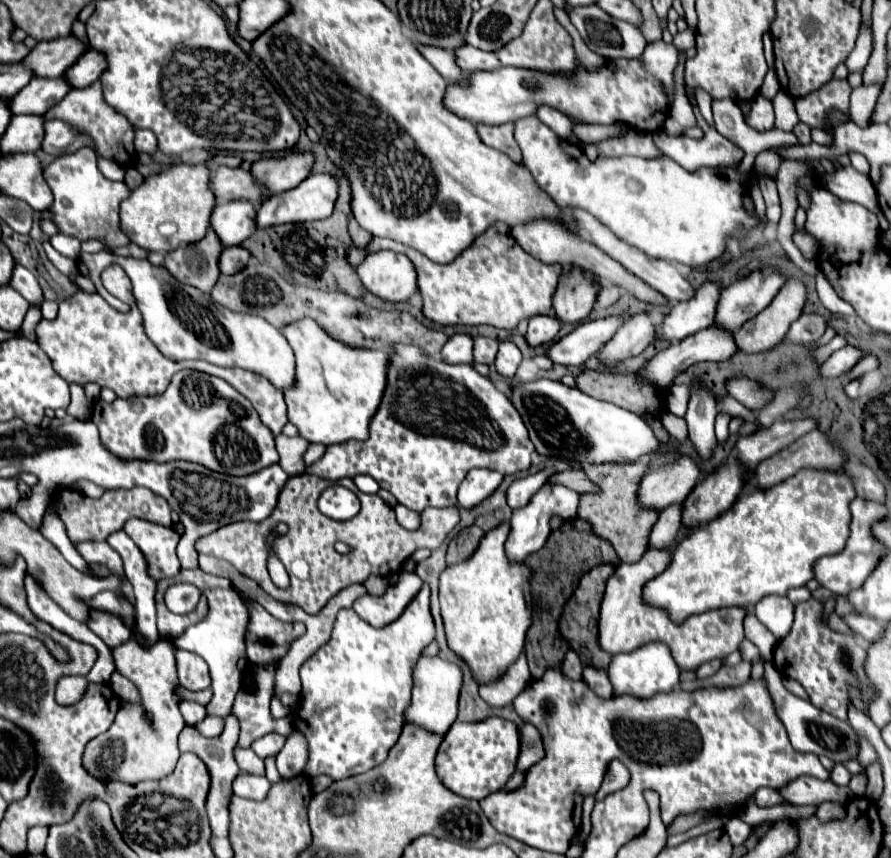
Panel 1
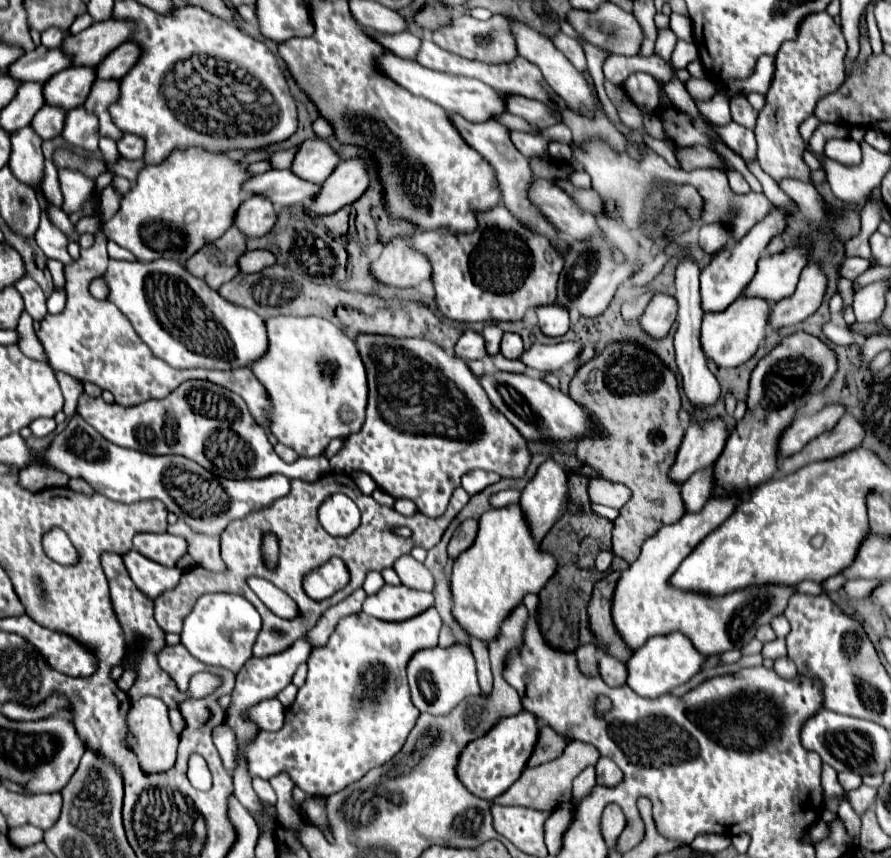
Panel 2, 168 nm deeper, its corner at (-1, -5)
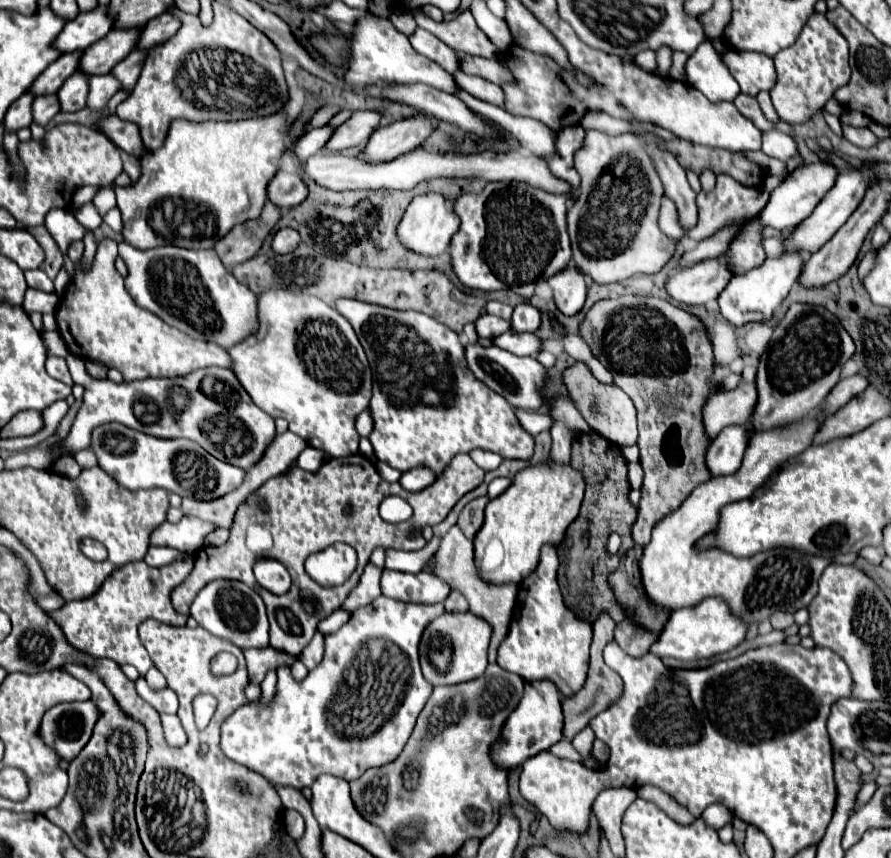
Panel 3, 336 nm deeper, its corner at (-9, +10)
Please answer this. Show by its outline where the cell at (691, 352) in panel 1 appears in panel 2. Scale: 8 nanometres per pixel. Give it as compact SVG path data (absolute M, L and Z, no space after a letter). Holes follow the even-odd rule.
M737 298L729 308L715 314L705 314L701 324L701 348L721 368L737 368L745 364L765 340L769 306L757 298Z

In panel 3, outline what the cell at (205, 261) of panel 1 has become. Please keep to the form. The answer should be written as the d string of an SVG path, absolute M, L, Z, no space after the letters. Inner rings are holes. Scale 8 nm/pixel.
M267 201L257 221L237 225L237 229L233 229L227 237L219 239L215 243L215 251L221 257L223 265L233 267L253 257L261 249L265 237L275 229L279 219L281 219L281 209L271 201Z

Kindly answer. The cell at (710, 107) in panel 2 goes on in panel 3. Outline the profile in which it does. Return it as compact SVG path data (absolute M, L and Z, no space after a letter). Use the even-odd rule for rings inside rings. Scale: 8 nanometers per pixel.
M711 41L699 45L699 49L687 61L687 83L701 91L709 101L733 101L739 95L739 85L725 67L721 55L713 49Z

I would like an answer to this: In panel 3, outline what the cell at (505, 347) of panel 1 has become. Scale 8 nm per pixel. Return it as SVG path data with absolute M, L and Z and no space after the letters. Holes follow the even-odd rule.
M521 303L515 307L513 311L513 319L511 319L511 325L513 329L517 329L519 333L523 331L537 331L539 325L541 325L541 311L529 303Z

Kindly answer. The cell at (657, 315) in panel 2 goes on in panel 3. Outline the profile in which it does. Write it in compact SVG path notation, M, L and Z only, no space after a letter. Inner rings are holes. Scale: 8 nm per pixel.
M719 255L673 273L667 281L667 293L685 305L703 305L715 301L733 275L727 257Z

